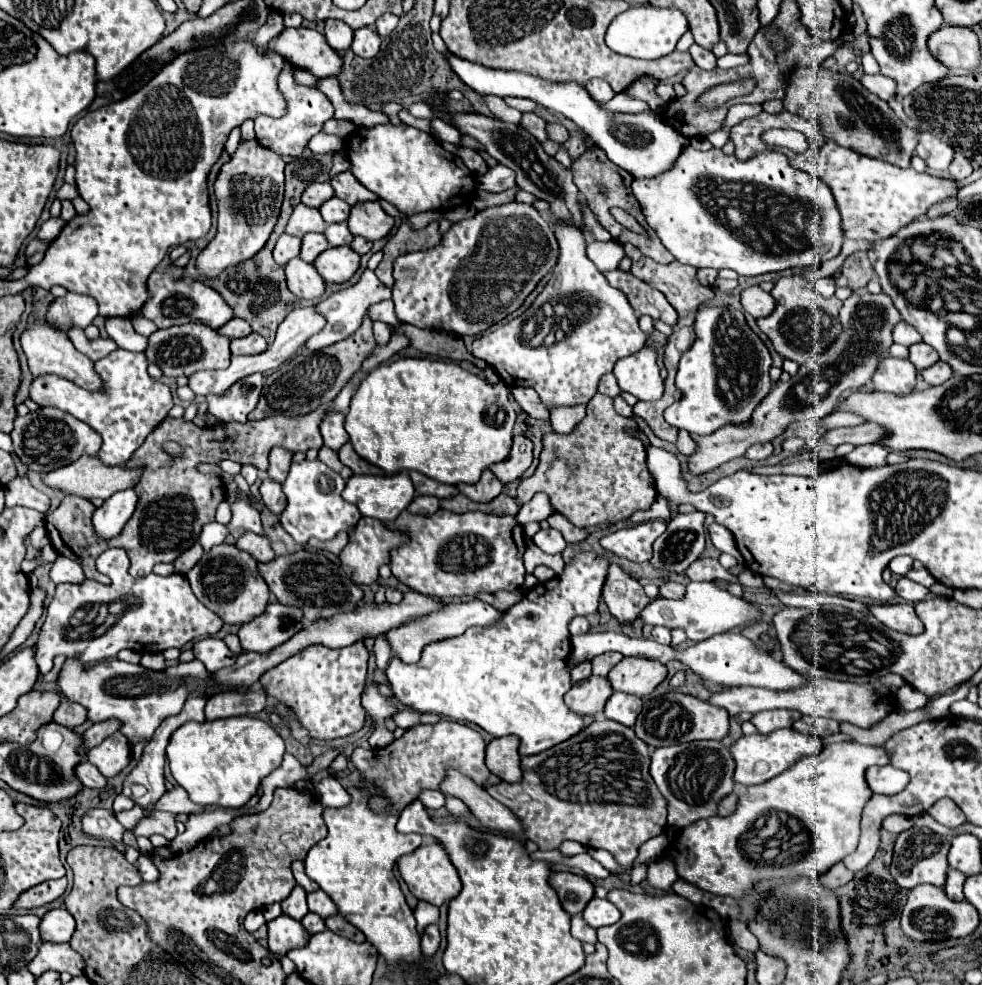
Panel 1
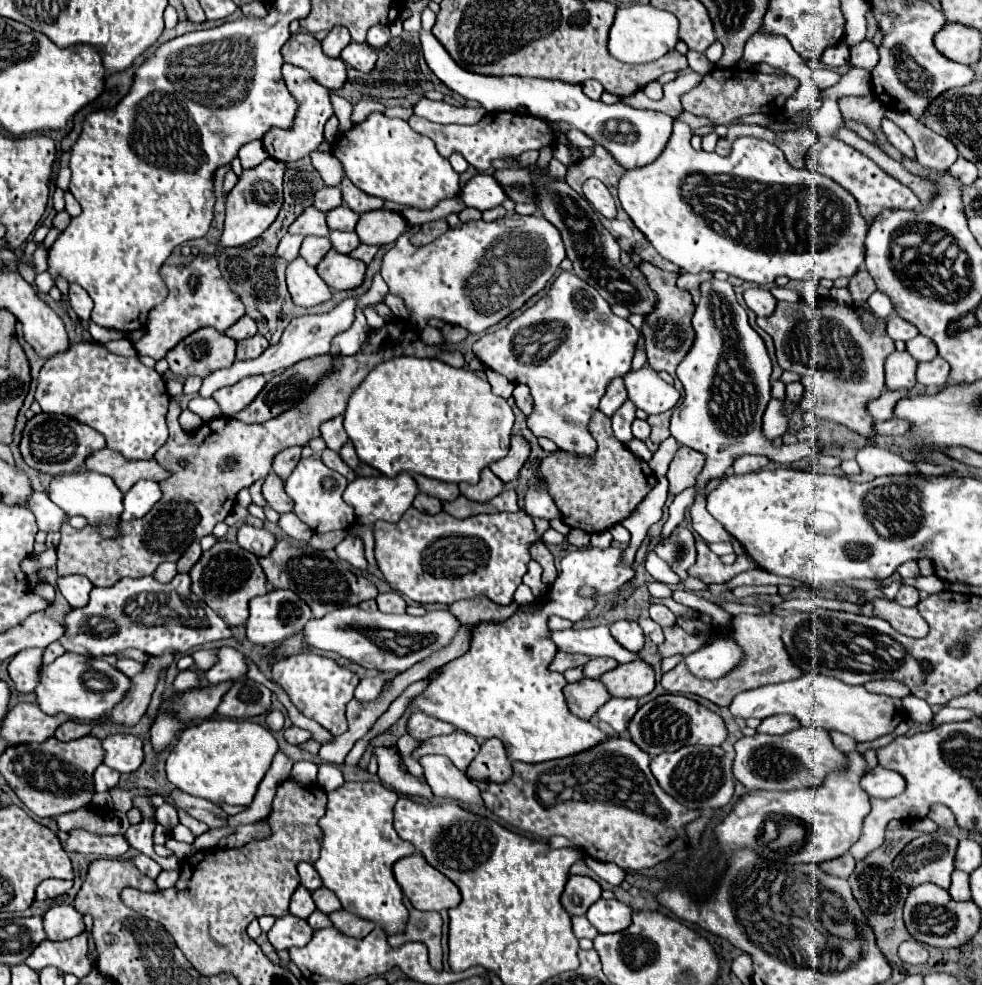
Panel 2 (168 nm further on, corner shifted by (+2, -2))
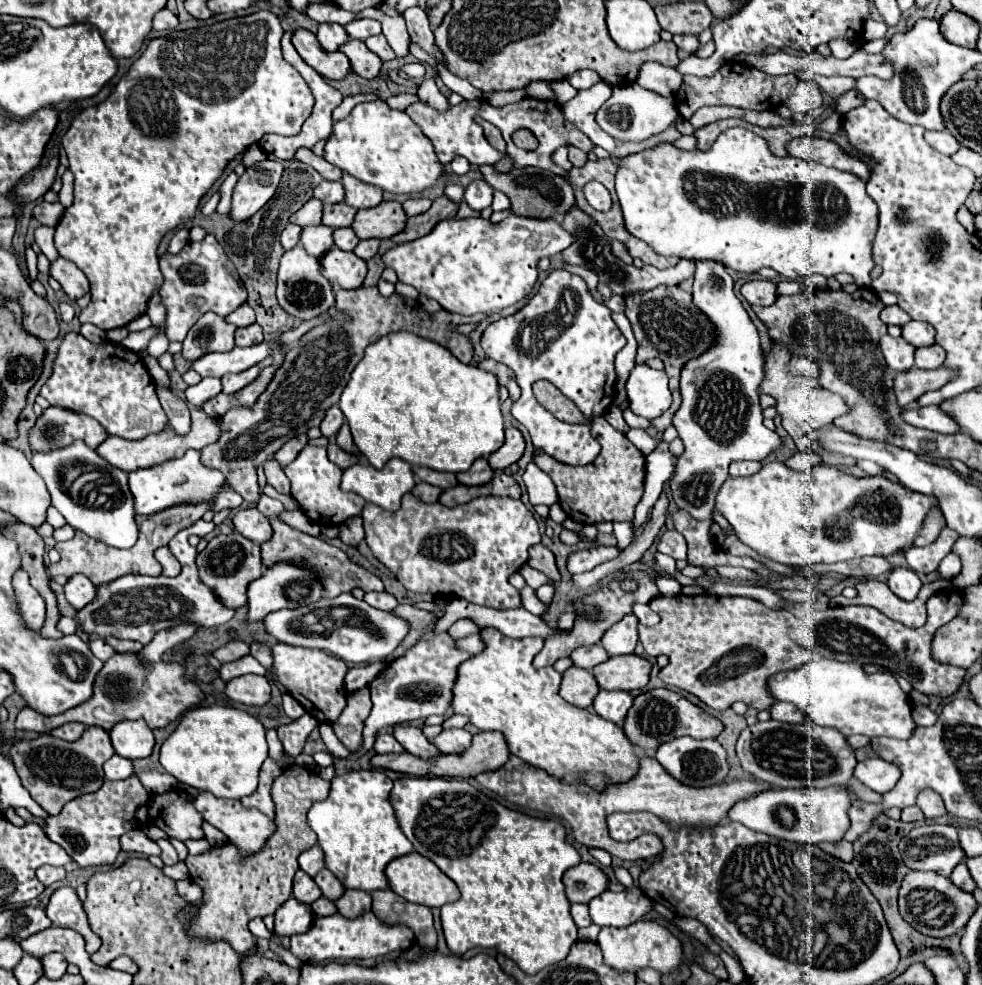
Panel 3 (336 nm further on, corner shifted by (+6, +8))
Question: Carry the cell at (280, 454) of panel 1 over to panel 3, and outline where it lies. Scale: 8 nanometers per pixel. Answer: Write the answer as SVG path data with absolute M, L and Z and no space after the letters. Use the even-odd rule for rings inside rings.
M306 434L294 436L292 440L288 440L288 442L274 454L274 458L276 458L282 466L286 466L286 464L290 464L290 462L298 456L298 452L306 446L306 442L308 442L308 436L306 436Z

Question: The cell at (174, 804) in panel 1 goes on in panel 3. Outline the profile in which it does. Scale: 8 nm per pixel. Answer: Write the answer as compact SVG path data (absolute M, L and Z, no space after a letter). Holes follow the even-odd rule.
M200 792L198 800L196 800L196 808L204 816L206 822L210 822L214 828L222 830L228 836L228 840L232 844L236 844L244 854L258 852L264 846L266 838L270 838L274 834L274 830L276 830L274 822L270 822L268 816L264 816L262 812L258 812L254 808L252 810L244 808L240 804L240 800L224 800L224 798L212 796L210 792Z

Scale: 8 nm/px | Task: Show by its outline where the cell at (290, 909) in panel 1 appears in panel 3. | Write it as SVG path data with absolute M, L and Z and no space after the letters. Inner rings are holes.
M298 870L294 876L294 890L292 892L294 892L294 898L302 904L312 904L314 900L318 900L322 896L322 892L314 884L314 880L302 870Z

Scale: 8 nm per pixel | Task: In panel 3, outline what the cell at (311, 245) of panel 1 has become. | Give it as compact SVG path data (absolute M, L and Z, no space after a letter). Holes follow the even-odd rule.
M308 226L302 230L300 236L300 244L304 246L304 250L316 258L322 258L334 244L332 240L332 228L330 226Z

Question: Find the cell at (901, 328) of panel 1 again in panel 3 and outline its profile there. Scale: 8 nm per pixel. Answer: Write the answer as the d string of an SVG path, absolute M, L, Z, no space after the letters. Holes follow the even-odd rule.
M886 306L882 310L880 318L882 318L884 324L896 324L896 326L904 326L904 324L908 324L912 320L900 306Z

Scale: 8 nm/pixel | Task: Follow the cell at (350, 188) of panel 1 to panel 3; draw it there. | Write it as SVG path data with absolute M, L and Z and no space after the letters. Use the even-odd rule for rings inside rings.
M348 174L342 176L342 184L344 184L344 190L346 190L346 198L344 202L348 206L354 206L354 208L372 208L376 204L382 202L382 190L376 188L376 186L370 186L370 184L364 184Z

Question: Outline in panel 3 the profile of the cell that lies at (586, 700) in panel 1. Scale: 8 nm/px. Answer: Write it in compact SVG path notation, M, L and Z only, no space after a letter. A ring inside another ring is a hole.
M568 668L562 676L562 686L560 686L560 696L580 708L590 708L592 700L600 692L600 686L596 678L592 676L590 670L584 668Z

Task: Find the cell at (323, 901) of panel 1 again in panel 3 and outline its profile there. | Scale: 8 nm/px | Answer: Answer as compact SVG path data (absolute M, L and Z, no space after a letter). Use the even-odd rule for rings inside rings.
M326 868L324 870L320 870L318 872L318 876L314 878L314 882L318 884L318 888L320 888L320 892L322 892L322 896L324 898L328 898L328 900L338 900L342 894L344 894L344 888L342 888L342 884L336 880L336 876L332 874L332 872L328 872Z

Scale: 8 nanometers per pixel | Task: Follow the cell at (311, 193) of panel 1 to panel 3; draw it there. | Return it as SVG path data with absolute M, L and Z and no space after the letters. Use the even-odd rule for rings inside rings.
M322 180L316 188L314 188L314 198L322 200L324 204L336 204L344 200L344 188L340 182L328 182Z

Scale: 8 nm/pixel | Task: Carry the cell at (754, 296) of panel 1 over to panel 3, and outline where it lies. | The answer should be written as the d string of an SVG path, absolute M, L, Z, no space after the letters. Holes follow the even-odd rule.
M752 280L752 282L746 282L742 286L742 296L754 306L754 304L760 304L760 306L770 306L774 300L776 300L776 282L772 280Z

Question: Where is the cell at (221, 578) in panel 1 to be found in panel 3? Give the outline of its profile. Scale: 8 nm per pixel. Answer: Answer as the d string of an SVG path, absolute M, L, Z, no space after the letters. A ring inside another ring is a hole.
M218 534L214 536L208 546L198 552L196 558L200 580L228 606L228 608L240 608L246 604L246 588L252 580L260 578L264 574L264 564L260 558L260 546L252 540L246 540L242 534Z

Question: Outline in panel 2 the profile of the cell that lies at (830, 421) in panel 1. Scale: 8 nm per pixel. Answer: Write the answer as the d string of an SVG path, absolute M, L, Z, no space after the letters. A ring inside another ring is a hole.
M886 390L876 402L868 404L868 410L876 420L890 420L890 418L894 418L894 408L896 408L898 400L902 400L904 396L906 396L906 392Z

